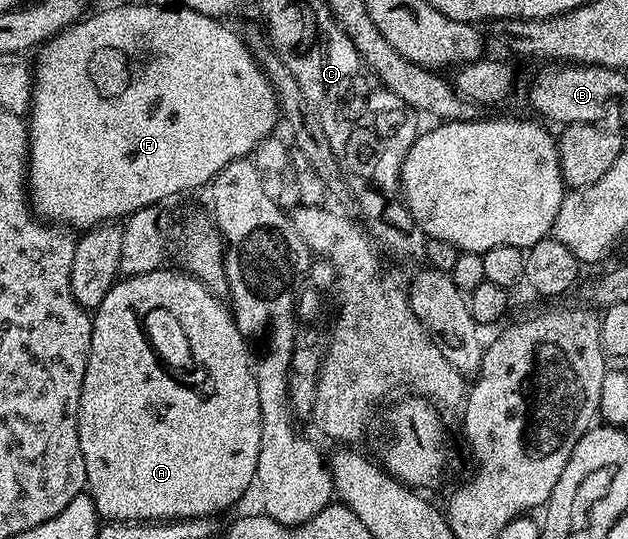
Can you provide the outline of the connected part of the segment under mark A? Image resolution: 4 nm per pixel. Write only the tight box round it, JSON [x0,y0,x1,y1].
[78,268,260,522]

